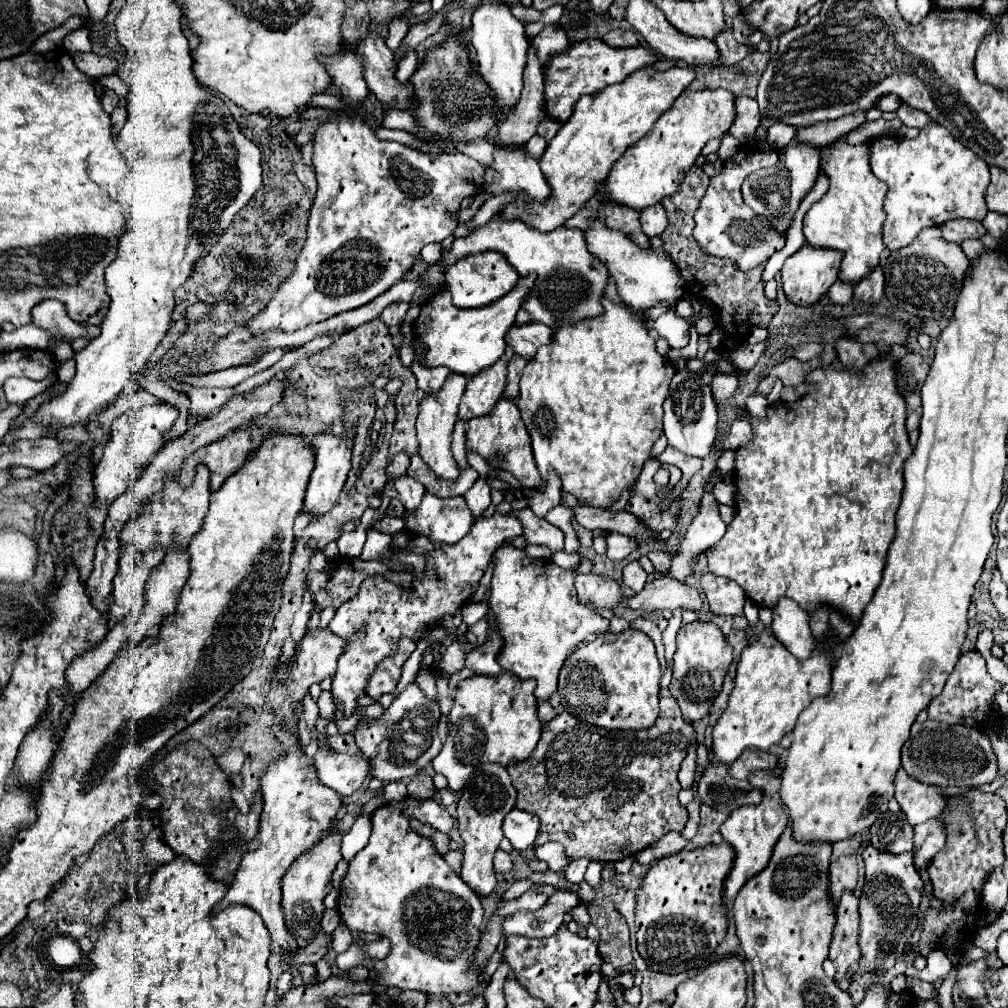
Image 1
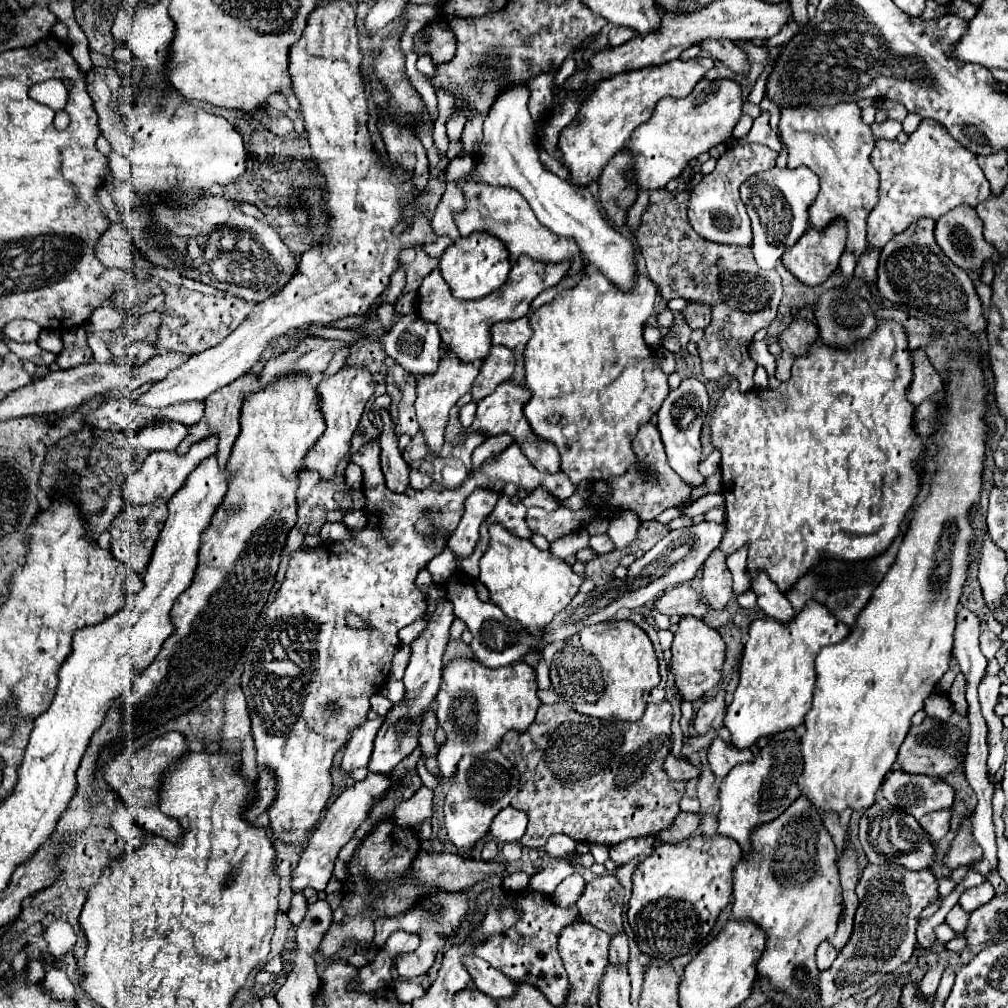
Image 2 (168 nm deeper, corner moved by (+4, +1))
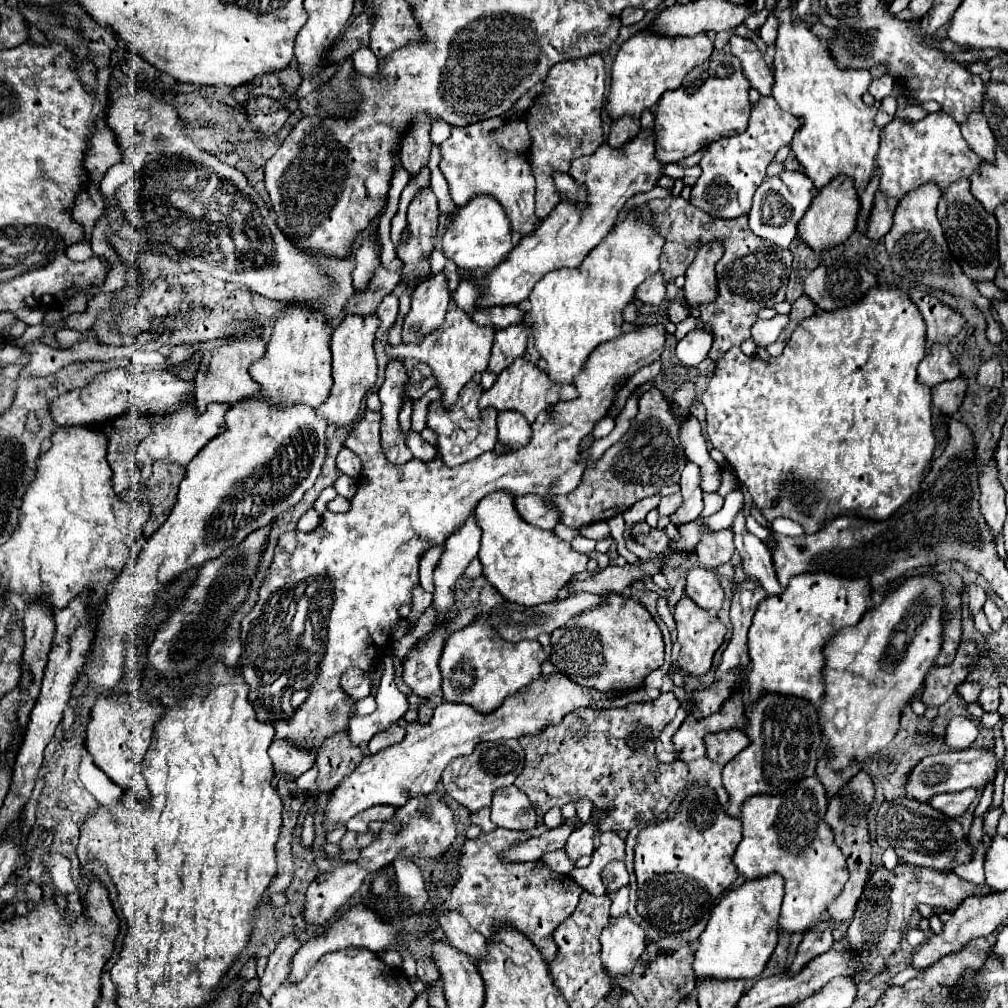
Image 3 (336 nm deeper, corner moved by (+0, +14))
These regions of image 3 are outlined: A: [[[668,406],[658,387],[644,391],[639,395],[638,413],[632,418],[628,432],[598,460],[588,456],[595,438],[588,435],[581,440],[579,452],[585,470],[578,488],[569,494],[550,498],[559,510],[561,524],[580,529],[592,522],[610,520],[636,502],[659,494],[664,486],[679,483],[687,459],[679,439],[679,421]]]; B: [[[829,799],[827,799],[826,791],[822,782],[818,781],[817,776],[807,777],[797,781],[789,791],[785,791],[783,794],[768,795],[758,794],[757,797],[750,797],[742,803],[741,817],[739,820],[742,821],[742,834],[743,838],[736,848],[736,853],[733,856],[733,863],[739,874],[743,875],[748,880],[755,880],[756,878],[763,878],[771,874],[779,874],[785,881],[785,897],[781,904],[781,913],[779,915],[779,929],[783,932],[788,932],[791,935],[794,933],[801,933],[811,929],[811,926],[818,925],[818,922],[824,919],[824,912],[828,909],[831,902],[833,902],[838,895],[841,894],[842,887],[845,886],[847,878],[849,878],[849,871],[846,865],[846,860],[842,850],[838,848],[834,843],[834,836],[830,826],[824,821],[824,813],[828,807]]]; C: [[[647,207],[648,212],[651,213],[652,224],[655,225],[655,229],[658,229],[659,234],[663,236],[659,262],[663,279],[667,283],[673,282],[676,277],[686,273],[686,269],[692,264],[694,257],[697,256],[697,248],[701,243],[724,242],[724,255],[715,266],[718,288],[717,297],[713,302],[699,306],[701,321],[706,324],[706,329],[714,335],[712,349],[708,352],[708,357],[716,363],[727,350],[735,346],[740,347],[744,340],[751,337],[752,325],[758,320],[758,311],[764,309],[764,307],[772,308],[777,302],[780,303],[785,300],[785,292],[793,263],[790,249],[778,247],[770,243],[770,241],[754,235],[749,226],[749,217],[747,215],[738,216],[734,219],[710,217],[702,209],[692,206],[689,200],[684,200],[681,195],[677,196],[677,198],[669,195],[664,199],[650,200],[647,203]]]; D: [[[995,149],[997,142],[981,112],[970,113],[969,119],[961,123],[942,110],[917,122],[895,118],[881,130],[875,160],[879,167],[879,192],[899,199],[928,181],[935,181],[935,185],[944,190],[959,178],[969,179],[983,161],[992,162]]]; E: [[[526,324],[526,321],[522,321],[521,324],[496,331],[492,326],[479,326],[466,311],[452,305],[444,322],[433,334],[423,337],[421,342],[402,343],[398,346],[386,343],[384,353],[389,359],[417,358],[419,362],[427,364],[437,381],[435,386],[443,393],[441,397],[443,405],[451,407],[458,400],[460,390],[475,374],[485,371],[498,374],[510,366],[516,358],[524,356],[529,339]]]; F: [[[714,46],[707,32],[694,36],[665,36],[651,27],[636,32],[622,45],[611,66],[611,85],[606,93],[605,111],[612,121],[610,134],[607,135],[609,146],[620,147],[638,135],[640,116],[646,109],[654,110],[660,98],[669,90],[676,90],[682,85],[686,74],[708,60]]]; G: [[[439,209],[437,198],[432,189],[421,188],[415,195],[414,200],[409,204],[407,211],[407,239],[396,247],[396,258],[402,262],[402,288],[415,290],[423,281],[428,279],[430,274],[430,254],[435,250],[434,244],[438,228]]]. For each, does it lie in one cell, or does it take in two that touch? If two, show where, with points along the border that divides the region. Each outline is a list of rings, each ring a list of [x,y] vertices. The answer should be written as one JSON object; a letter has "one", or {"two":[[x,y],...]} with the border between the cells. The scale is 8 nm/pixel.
{"A":"one","B":"one","C":"one","D":{"two":[[960,123],[961,136],[982,161]]},"E":{"two":[[496,331],[493,337],[487,370]]},"F":{"two":[[639,118],[631,115],[621,115],[612,121]]},"G":"one"}

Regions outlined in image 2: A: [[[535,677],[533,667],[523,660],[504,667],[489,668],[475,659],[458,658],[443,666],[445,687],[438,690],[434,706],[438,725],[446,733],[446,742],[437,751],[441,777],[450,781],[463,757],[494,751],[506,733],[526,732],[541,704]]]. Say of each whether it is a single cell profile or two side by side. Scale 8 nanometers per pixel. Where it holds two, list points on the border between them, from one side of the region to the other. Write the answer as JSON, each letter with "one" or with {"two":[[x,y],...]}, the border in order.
{"A":"one"}

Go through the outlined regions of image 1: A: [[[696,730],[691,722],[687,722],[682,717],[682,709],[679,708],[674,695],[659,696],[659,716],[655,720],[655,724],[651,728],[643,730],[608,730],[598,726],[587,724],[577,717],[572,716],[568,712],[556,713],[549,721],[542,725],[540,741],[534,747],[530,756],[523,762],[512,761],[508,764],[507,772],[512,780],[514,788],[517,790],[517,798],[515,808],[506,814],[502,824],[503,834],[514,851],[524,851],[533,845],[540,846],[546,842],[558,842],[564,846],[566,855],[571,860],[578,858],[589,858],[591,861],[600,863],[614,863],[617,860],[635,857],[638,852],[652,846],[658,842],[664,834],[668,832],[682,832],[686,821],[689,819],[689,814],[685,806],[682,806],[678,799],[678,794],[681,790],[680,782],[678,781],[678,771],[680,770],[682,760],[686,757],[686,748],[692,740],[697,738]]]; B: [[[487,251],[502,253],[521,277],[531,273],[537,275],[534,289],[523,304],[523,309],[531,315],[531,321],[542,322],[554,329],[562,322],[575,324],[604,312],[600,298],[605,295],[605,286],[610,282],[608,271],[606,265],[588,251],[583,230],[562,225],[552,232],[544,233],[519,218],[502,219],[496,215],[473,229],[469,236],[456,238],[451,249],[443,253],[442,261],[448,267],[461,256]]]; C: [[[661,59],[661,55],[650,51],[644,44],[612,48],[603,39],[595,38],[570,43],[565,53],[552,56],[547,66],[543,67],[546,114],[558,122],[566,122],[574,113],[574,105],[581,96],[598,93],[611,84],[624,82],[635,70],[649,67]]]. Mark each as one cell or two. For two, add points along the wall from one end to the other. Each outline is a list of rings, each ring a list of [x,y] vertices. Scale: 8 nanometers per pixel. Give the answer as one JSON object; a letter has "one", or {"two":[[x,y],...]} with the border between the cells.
{"A":{"two":[[515,808],[530,811],[539,820],[539,827],[533,841],[534,844]]},"B":"one","C":"one"}

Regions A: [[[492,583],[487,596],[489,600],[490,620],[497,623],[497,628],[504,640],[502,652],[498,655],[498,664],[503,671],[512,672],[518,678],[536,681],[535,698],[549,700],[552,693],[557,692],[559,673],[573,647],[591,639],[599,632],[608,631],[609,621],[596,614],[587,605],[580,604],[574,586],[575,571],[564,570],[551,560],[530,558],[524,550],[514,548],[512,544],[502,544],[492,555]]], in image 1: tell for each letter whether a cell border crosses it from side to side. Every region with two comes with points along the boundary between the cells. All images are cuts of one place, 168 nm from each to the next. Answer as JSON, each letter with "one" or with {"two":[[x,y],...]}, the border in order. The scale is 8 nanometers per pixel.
{"A":"one"}

